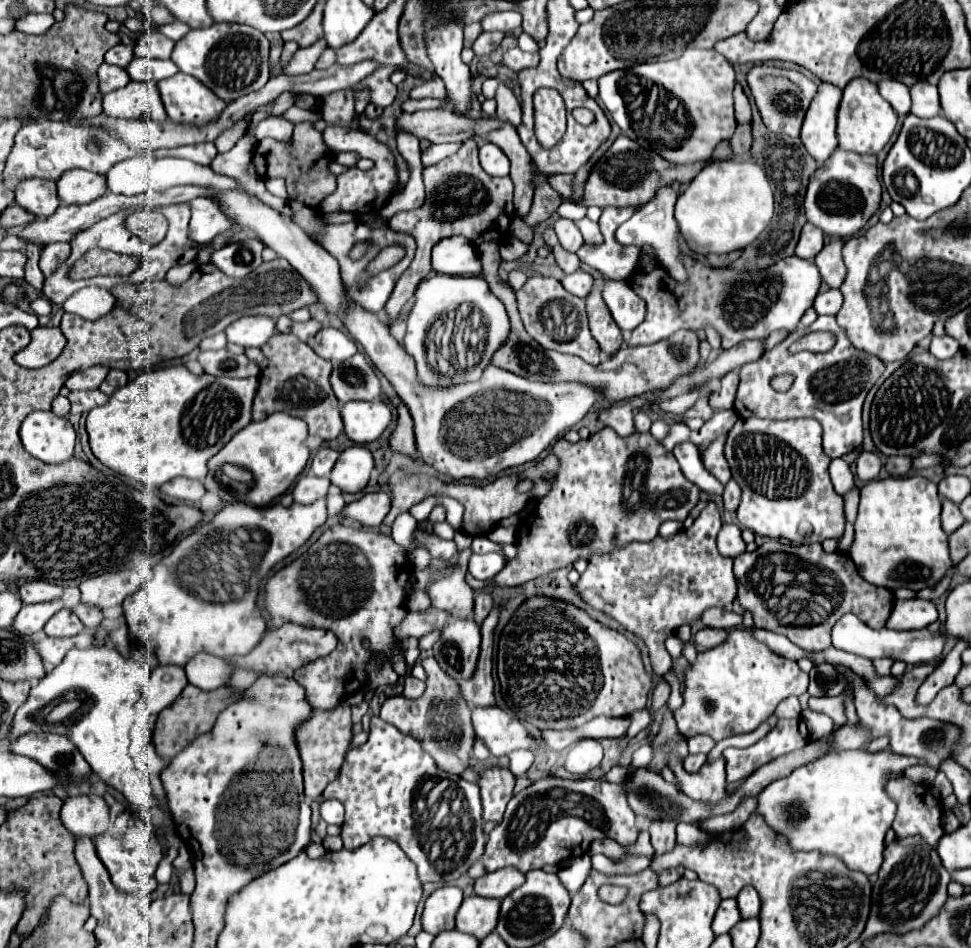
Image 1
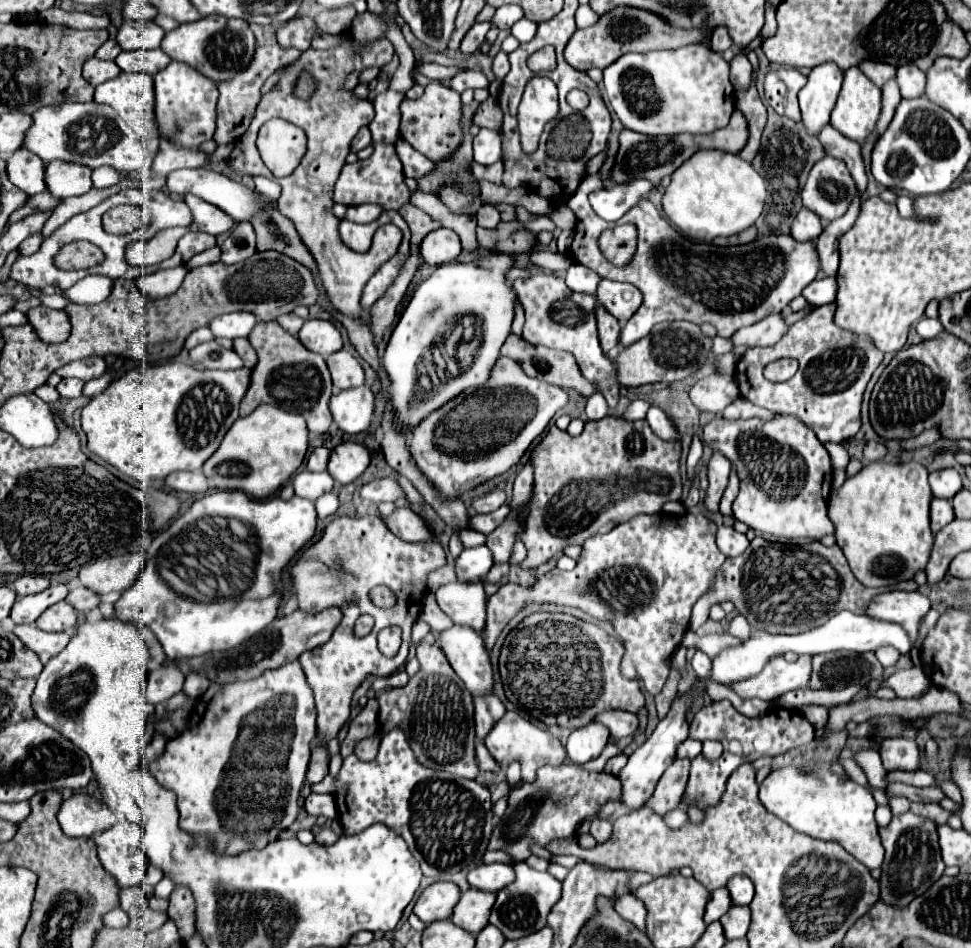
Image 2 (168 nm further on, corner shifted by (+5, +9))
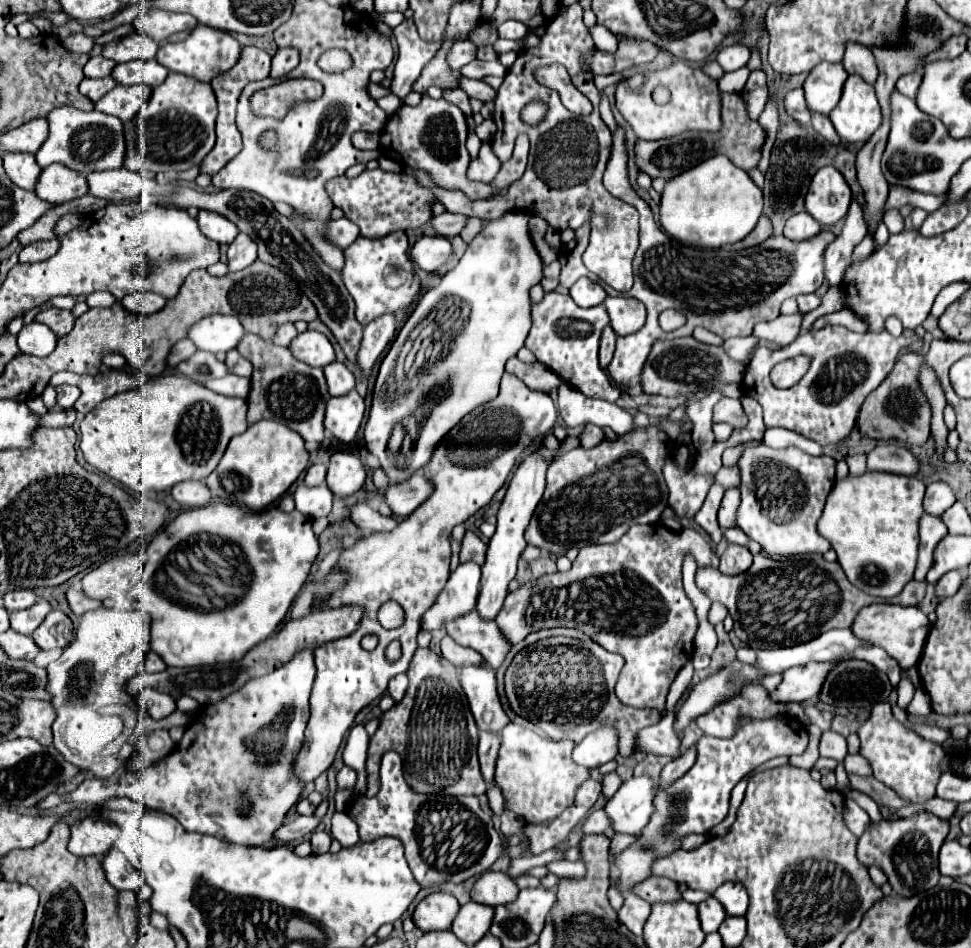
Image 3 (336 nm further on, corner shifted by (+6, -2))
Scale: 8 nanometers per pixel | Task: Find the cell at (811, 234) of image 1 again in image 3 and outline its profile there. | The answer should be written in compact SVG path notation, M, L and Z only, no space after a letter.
M799 212L787 220L783 234L789 240L807 240L807 238L813 238L819 230L821 226L817 224L817 220L813 220L813 216L809 216L807 212Z

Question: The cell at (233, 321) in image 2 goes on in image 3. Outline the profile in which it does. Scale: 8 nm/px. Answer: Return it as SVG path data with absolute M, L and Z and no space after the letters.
M213 314L213 316L205 316L197 320L197 324L189 328L187 338L193 340L197 350L217 354L217 352L233 350L243 338L243 334L245 330L235 316Z

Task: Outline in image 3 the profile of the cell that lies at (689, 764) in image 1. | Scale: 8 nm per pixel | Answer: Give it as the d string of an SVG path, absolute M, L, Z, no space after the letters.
M667 714L657 726L651 726L651 728L645 728L643 732L639 732L637 750L659 754L659 756L671 756L671 758L681 756L679 738L673 732L673 720L671 718L673 716Z

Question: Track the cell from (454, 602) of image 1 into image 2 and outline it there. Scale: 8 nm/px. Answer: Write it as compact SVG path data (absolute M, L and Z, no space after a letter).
M446 583L436 589L440 609L460 625L468 625L478 633L486 619L486 593L482 583Z

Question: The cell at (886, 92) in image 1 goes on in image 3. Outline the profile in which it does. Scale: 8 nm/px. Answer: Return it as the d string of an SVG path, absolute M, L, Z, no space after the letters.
M857 42L845 46L845 56L843 56L841 64L845 66L845 70L849 74L859 74L869 84L875 84L875 80L879 76L873 52L869 48L865 48L863 44L857 44Z

